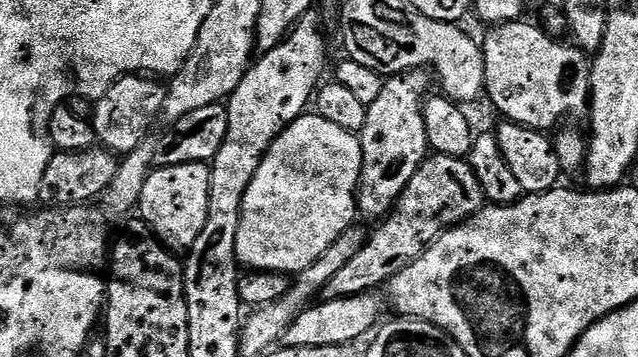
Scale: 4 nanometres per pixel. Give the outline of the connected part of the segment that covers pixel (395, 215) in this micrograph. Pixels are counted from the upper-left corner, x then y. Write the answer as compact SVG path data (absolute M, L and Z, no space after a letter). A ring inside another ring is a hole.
M431 153L425 162L420 164L416 176L404 188L404 192L395 202L392 213L381 219L373 231L369 231L366 243L324 284L320 295L321 301L340 300L348 296L360 296L381 291L404 268L413 264L429 246L446 230L466 222L474 214L480 213L487 205L480 180L472 172L466 158L444 156Z

